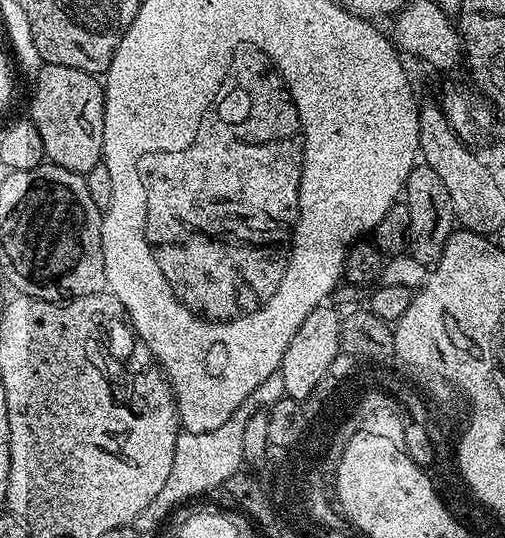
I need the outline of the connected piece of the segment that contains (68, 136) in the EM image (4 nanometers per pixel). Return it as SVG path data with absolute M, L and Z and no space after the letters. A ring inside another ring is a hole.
M47 64L39 68L41 70L36 74L36 87L32 90L30 120L38 128L38 136L42 136L45 159L51 165L85 175L90 168L101 165L104 156L104 88L101 79L78 68Z

